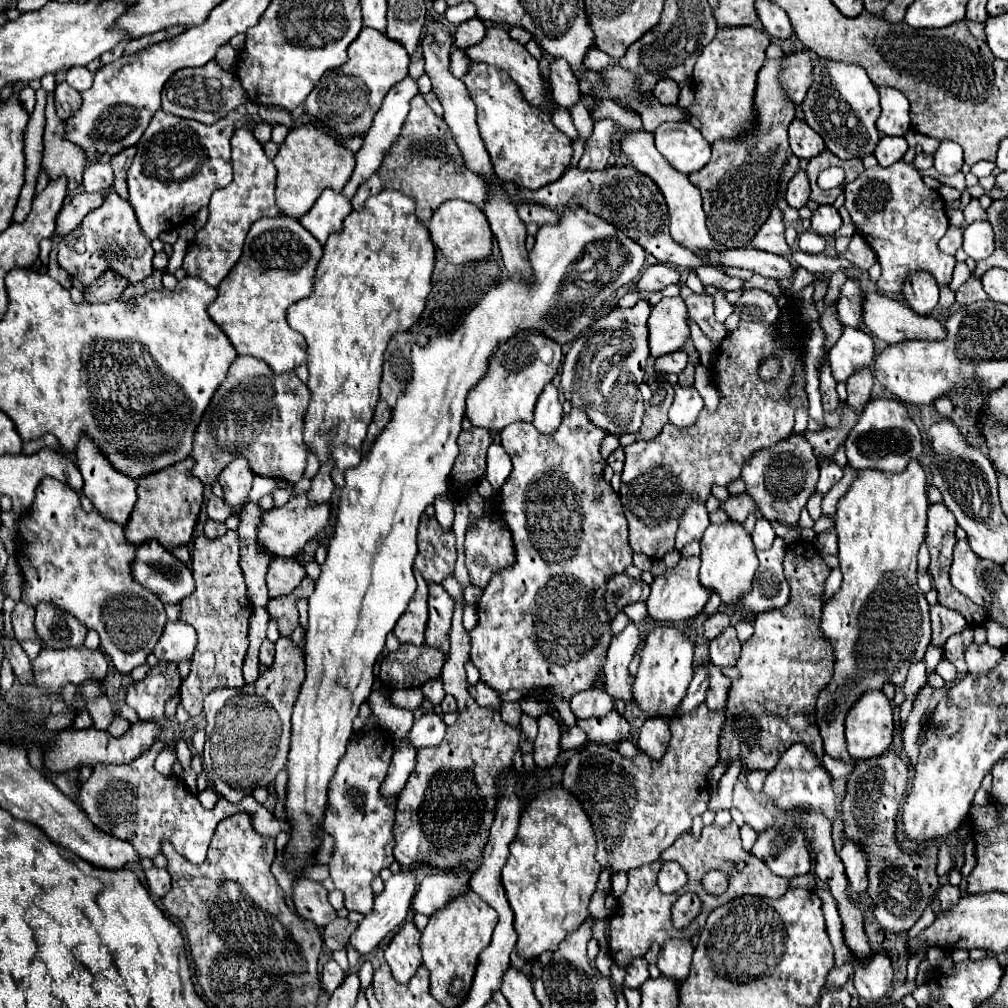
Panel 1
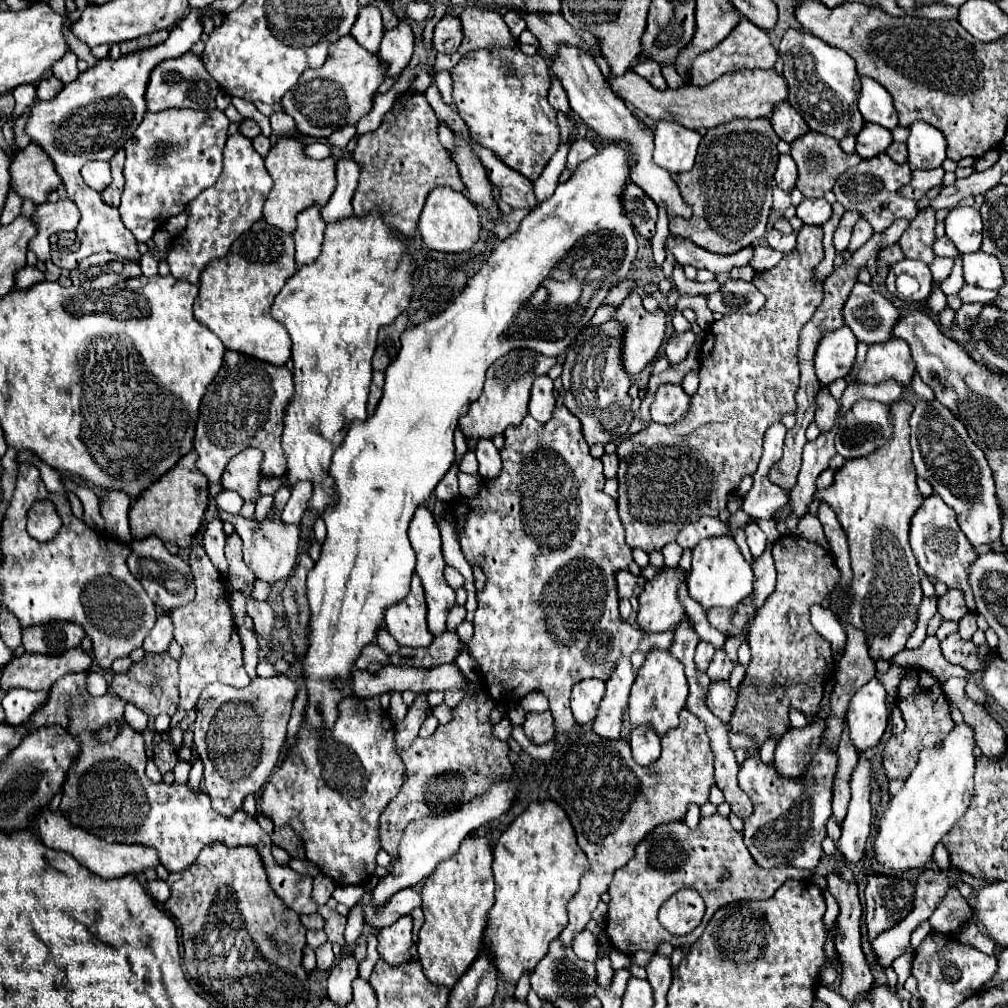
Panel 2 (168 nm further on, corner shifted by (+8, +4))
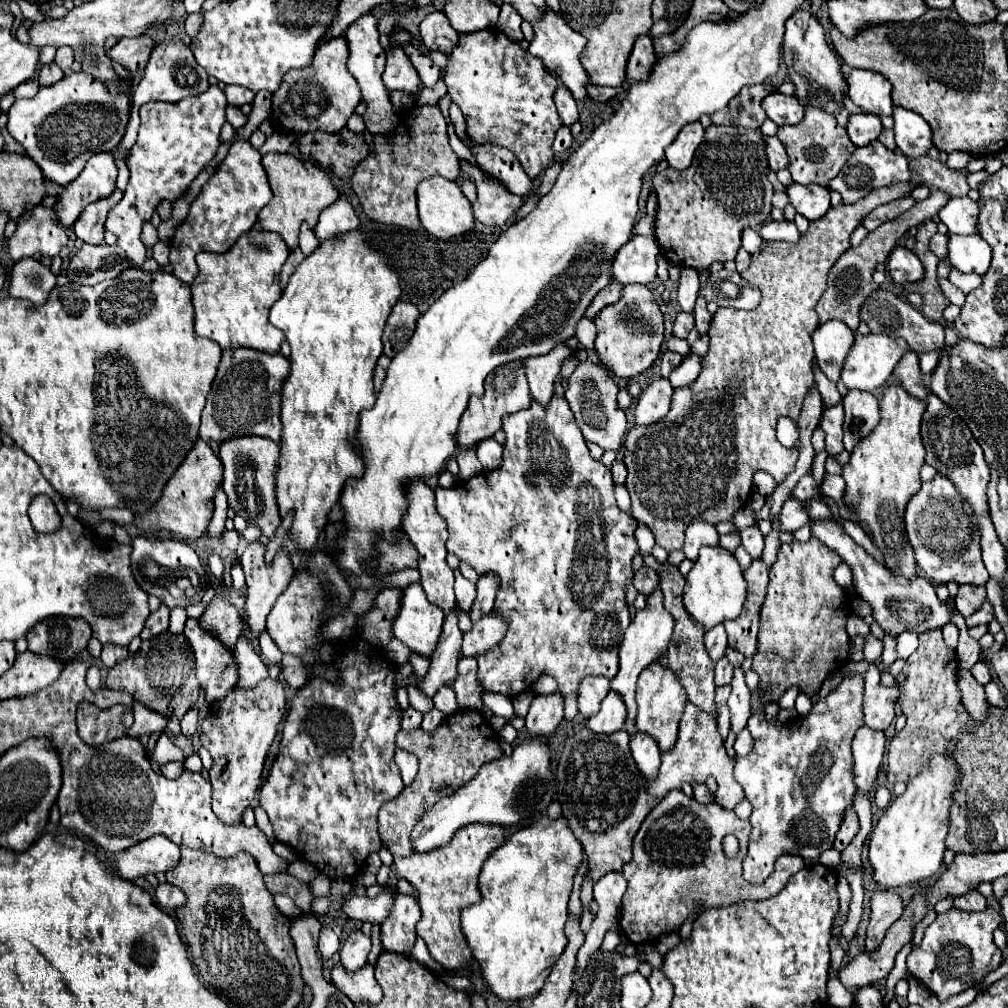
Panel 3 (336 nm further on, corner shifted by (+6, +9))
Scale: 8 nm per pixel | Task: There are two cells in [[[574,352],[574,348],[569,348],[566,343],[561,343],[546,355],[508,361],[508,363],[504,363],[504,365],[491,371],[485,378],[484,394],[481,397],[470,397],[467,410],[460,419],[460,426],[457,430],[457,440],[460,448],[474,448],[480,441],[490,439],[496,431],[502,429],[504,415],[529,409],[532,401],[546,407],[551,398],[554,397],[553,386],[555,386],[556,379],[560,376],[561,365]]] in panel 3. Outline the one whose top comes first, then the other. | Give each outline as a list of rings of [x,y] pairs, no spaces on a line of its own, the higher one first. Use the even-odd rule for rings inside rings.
[[[561,343],[546,355],[524,359],[528,387],[534,402],[539,403],[542,407],[549,404],[551,398],[554,397],[553,386],[555,386],[556,379],[560,376],[561,365],[574,352],[574,348],[567,347],[566,343]]]
[[[524,360],[508,361],[496,367],[485,378],[484,394],[481,397],[470,397],[467,410],[460,419],[460,426],[457,430],[460,448],[474,448],[480,441],[490,439],[496,431],[502,429],[504,415],[529,409],[532,401]]]

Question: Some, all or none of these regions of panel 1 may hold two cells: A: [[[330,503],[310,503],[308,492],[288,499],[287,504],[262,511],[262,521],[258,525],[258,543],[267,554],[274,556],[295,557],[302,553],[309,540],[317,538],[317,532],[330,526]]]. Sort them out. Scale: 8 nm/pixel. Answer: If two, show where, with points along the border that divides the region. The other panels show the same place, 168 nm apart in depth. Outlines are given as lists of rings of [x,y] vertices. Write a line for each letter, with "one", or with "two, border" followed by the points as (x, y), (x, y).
A: one

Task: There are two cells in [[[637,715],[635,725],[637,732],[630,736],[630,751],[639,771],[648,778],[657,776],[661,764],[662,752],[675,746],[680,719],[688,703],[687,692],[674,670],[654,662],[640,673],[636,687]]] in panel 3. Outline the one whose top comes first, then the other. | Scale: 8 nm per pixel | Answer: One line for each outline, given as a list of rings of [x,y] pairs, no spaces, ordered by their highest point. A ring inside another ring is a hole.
[[[654,662],[640,673],[636,687],[637,715],[636,729],[655,739],[661,752],[669,751],[675,746],[680,719],[688,703],[687,692],[674,670]]]
[[[641,731],[630,736],[630,751],[639,771],[648,778],[657,776],[661,764],[661,750],[655,739]]]

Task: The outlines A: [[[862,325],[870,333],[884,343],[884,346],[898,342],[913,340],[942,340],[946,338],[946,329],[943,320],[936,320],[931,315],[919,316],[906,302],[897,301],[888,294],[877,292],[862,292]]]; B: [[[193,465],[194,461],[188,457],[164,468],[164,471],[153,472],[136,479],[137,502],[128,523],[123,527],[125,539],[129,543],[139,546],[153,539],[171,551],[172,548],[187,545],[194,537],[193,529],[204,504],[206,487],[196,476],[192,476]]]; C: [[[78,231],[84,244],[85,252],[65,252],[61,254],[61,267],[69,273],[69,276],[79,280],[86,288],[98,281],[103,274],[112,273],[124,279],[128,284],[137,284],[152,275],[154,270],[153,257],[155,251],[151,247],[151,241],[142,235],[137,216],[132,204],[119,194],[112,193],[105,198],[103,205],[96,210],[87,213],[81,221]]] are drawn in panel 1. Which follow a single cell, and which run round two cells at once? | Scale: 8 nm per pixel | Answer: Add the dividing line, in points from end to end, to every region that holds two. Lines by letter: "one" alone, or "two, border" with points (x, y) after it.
A: one
B: one
C: one

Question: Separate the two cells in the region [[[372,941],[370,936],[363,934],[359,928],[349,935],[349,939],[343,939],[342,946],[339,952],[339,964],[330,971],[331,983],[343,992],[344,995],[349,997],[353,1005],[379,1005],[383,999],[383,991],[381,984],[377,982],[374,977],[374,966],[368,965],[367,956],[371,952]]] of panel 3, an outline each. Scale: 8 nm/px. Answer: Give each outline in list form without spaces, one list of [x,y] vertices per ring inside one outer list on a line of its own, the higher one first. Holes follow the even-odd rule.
[[[359,928],[349,935],[349,939],[343,939],[339,952],[339,964],[345,971],[354,972],[368,964],[367,956],[371,952],[372,941],[370,936],[363,934]]]
[[[337,964],[330,971],[331,983],[349,997],[353,1005],[379,1005],[383,999],[381,984],[374,977],[374,966],[363,965],[361,969],[348,972]]]

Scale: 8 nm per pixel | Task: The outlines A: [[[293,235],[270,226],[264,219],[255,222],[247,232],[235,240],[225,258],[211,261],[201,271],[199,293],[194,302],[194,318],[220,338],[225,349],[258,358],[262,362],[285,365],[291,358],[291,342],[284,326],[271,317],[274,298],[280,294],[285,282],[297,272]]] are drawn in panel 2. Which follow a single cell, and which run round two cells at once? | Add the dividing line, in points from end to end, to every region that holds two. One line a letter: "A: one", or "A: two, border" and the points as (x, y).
A: one

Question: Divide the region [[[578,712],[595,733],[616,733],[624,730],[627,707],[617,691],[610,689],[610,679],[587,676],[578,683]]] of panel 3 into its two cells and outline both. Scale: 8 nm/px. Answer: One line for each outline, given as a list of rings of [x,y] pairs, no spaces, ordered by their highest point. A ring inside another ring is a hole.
[[[587,676],[578,683],[578,712],[585,719],[599,711],[600,703],[610,691],[610,679],[603,676]]]
[[[610,689],[600,703],[595,715],[588,718],[587,727],[595,733],[616,733],[624,730],[627,719],[627,707],[617,691]]]

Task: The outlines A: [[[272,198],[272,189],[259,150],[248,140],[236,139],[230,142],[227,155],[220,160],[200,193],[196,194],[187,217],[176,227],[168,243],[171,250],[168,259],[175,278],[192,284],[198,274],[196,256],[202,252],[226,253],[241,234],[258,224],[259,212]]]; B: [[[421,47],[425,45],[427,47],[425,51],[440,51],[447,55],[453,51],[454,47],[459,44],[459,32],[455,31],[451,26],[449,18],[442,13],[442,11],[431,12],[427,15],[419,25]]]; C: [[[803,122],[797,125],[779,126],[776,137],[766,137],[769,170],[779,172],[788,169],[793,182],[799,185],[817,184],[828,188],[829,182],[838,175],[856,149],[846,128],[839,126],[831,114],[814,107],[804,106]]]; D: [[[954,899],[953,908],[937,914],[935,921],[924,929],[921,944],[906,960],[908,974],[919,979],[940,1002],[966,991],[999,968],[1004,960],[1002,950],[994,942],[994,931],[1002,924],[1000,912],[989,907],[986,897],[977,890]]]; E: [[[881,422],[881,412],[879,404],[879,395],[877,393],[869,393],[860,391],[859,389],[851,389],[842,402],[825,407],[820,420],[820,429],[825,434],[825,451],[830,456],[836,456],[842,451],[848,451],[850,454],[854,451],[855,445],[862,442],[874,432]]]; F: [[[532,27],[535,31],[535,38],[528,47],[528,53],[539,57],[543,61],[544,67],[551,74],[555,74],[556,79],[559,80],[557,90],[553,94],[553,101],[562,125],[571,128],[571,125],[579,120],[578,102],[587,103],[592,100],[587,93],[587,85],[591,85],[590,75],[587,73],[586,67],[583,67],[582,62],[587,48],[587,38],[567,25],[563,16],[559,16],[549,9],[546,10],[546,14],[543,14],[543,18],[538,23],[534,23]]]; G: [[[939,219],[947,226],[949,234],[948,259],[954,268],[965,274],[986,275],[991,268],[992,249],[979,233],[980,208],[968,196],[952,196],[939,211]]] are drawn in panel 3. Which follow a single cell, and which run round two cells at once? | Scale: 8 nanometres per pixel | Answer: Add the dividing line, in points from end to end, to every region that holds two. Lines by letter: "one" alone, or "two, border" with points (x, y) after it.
A: one
B: one
C: two, border (777, 136), (789, 157), (788, 168)
D: two, border (987, 907), (977, 911), (953, 908)
E: two, border (842, 402), (843, 419), (841, 426), (843, 435), (841, 441), (844, 450)
F: two, border (559, 83), (571, 93), (571, 96), (577, 102)
G: two, border (949, 234), (963, 234), (977, 234)

